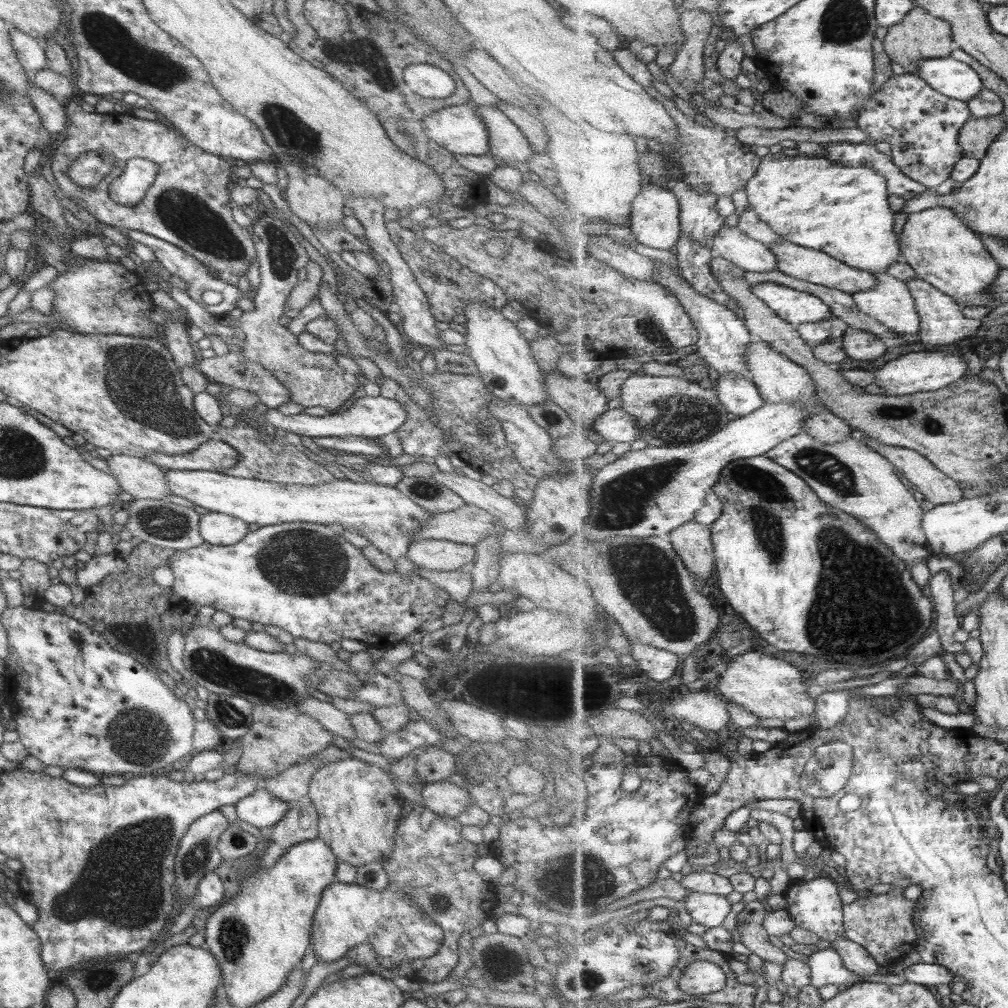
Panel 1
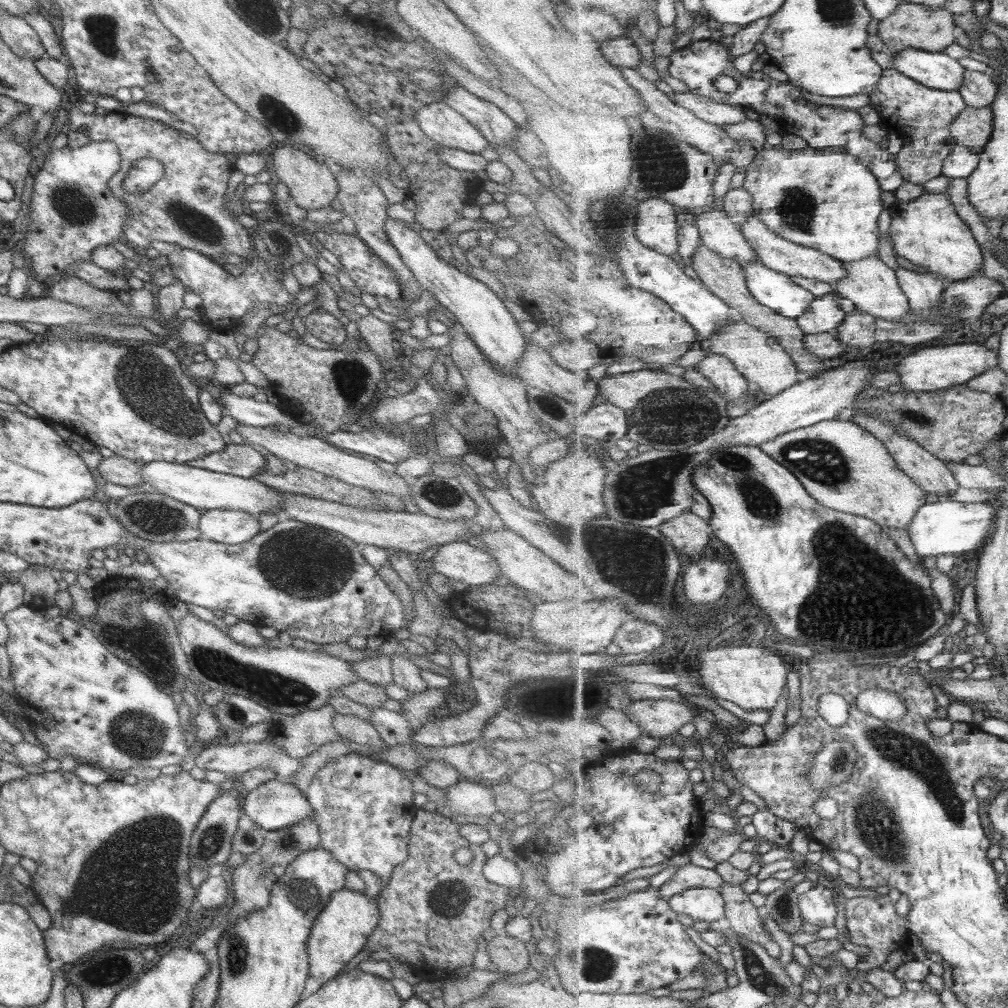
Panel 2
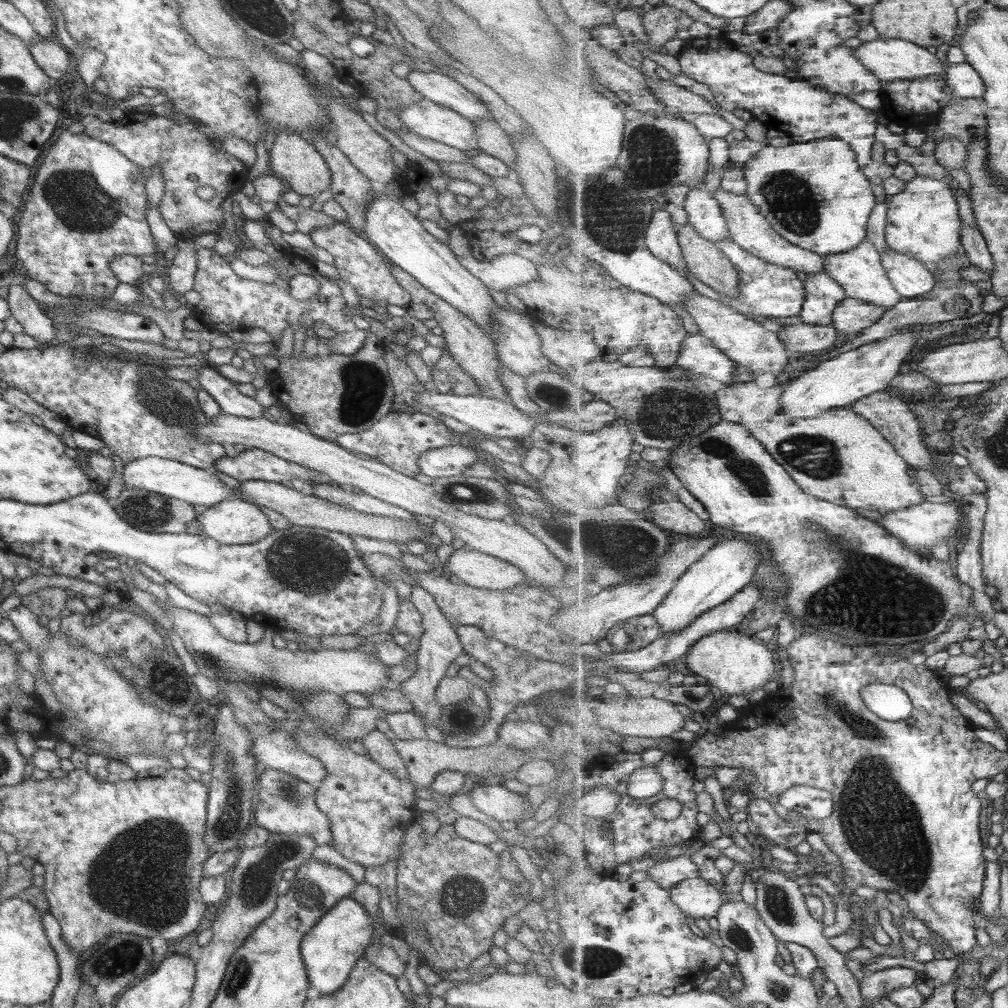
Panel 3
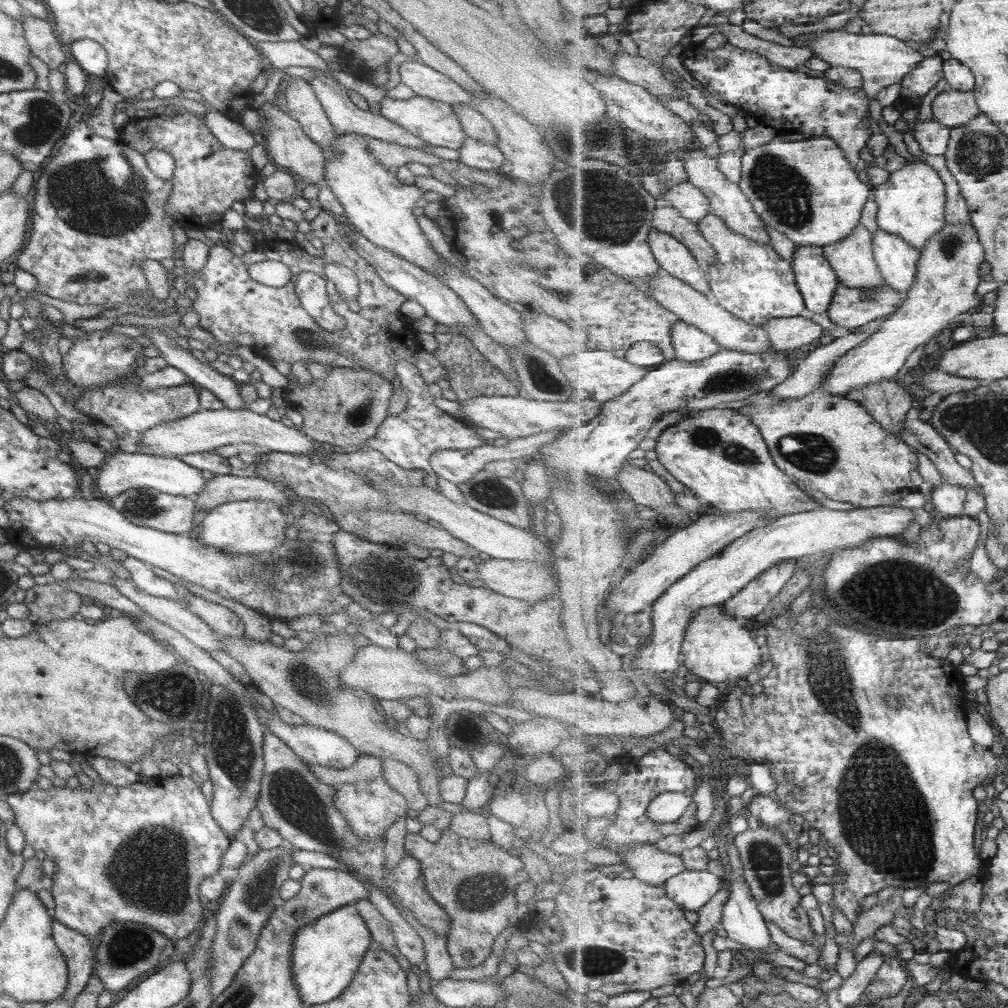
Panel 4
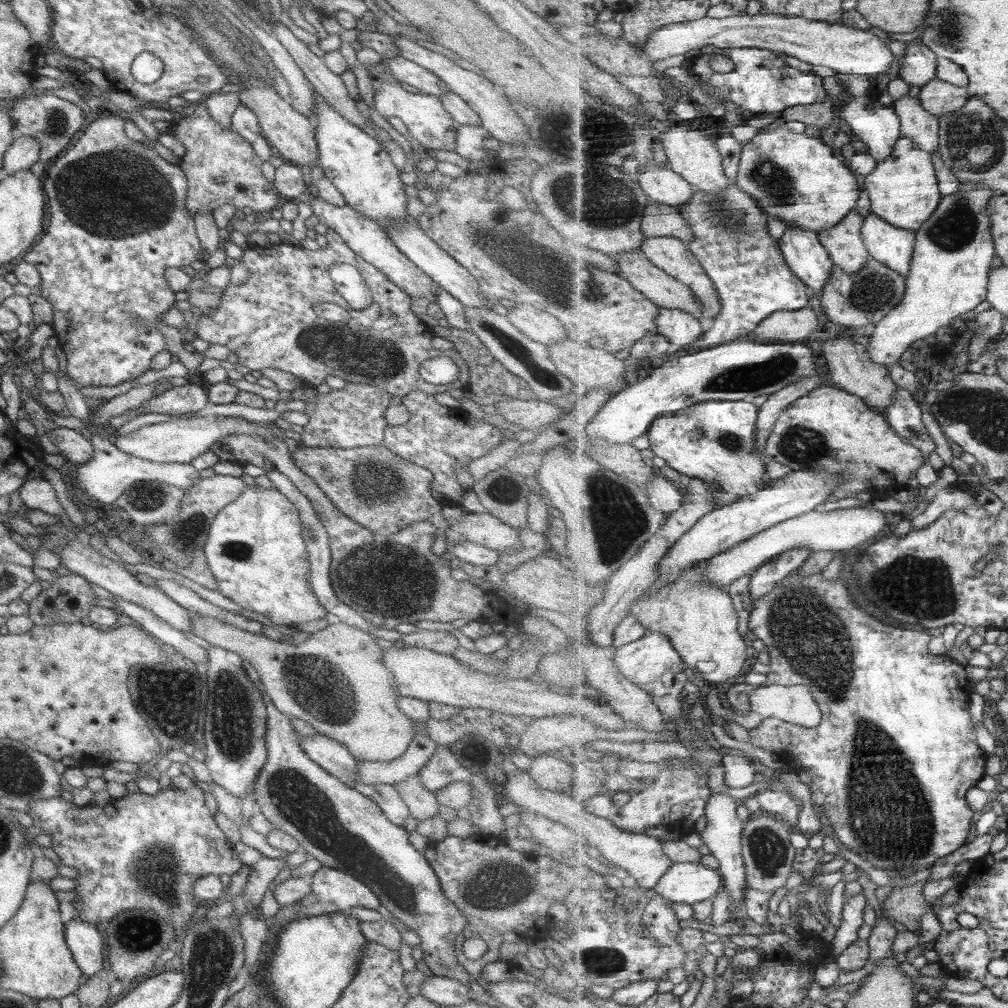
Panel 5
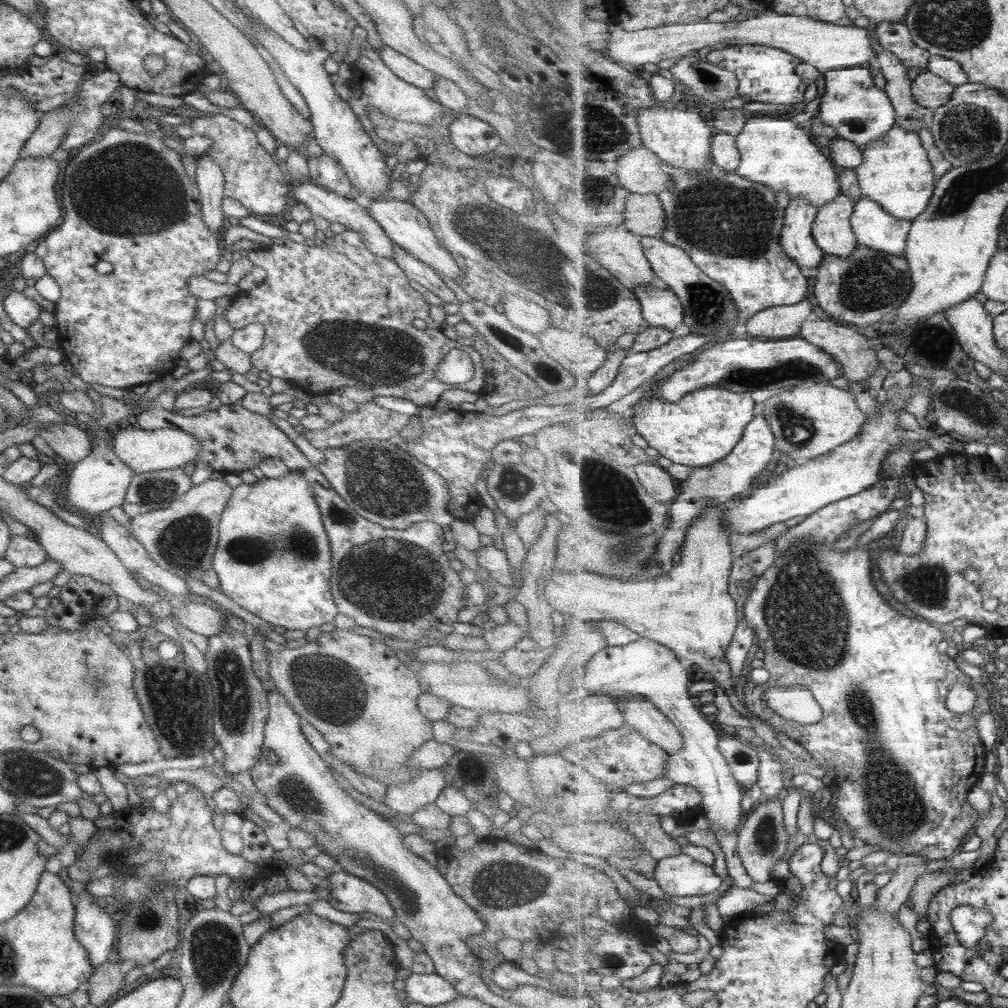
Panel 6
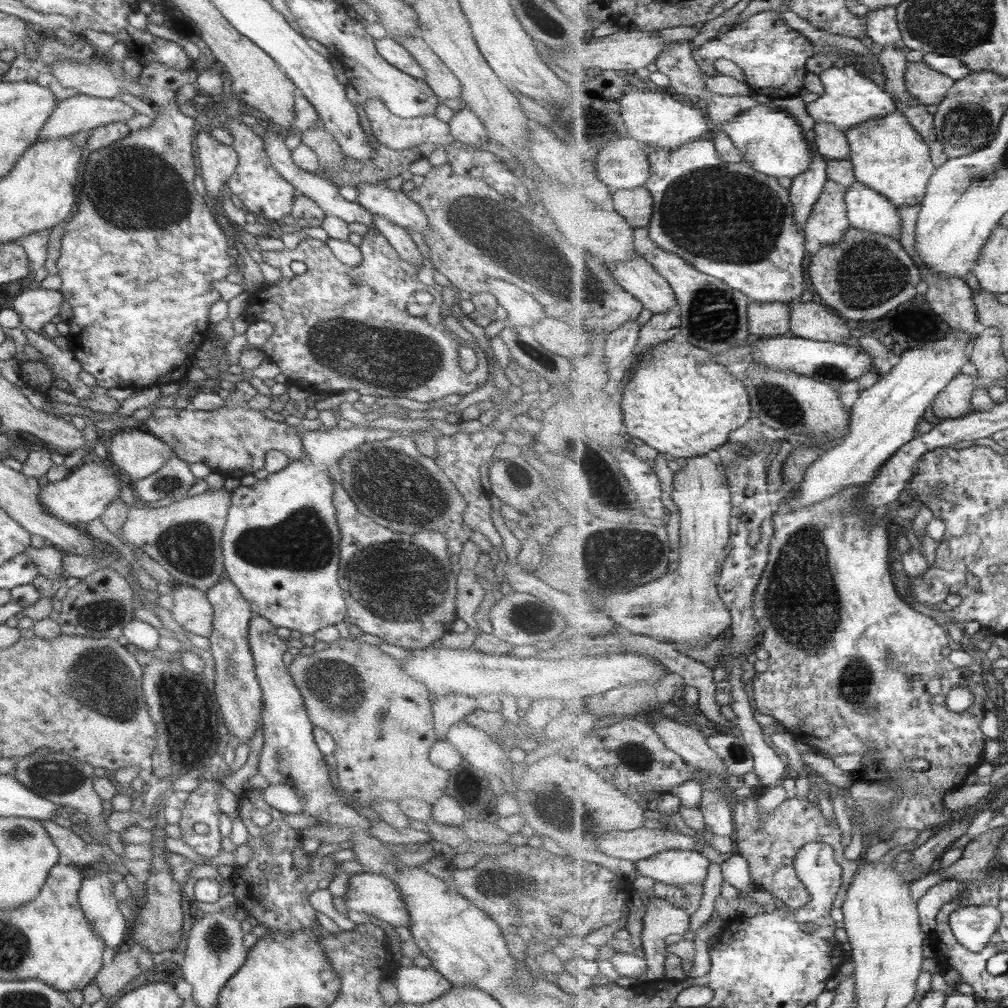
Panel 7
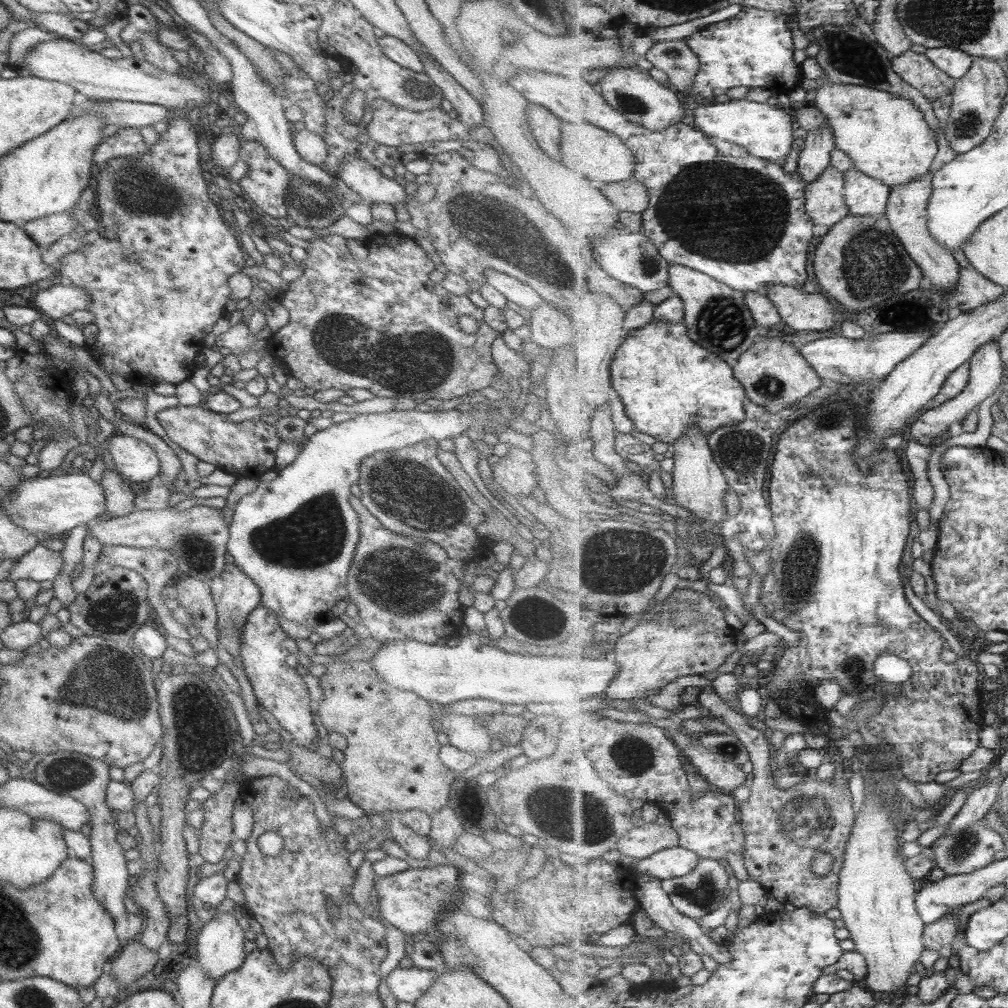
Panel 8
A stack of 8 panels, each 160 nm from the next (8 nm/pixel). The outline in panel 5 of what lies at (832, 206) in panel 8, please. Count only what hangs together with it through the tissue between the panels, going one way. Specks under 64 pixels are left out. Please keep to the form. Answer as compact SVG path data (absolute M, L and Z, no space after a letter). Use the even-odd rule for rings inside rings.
M855 208L838 225L818 232L834 264L849 274L857 273L871 258L862 237L863 223L864 216Z

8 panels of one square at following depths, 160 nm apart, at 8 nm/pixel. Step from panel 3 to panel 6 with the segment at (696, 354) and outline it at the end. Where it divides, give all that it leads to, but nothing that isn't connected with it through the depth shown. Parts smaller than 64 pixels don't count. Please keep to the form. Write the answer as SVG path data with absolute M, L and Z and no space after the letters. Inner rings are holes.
M665 285L633 287L633 292L643 306L643 318L650 326L675 330L679 324L685 324L685 308L675 292Z

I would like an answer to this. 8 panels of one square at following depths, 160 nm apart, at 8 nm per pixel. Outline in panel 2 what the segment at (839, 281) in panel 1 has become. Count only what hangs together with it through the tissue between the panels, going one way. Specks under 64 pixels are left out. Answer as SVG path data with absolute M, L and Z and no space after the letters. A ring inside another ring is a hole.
M756 214L751 215L740 225L740 228L743 231L743 236L756 250L759 260L773 270L789 276L802 276L803 278L811 278L811 280L819 280L819 282L827 282L831 286L834 286L837 281L841 281L847 276L847 269L843 261L833 258L830 254L825 254L814 247L801 246L799 243L791 242L779 236Z

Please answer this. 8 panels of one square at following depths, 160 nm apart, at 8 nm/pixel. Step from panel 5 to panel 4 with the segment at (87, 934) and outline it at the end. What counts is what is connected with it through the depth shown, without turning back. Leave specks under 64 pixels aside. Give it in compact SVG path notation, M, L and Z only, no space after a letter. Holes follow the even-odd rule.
M52 922L51 934L55 946L63 955L68 974L64 993L59 999L71 1004L92 974L94 950L91 950L90 939L57 922Z

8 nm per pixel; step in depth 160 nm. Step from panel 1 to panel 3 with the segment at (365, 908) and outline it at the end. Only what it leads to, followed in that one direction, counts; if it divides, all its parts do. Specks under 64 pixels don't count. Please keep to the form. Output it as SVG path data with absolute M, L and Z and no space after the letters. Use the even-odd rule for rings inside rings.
M350 897L335 901L330 910L300 940L300 957L309 983L306 1000L329 996L345 982L355 961L361 958L370 943L373 931L371 916L361 904Z

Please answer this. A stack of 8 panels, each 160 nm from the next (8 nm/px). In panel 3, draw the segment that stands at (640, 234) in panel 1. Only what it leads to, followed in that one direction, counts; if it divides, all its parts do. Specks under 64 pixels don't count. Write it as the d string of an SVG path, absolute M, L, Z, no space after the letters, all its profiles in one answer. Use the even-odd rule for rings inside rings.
M657 208L653 213L646 230L646 245L657 258L669 262L681 274L690 272L678 241L678 227L670 212Z

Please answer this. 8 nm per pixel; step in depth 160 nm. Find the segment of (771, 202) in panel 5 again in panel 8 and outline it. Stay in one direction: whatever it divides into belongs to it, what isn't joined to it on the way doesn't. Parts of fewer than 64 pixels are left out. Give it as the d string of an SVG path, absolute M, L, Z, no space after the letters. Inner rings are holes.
M733 100L712 105L699 105L693 110L692 123L708 137L734 142L744 146L753 156L764 158L779 164L785 164L787 154L793 148L793 130L796 122L793 111L778 104L751 102L751 100Z

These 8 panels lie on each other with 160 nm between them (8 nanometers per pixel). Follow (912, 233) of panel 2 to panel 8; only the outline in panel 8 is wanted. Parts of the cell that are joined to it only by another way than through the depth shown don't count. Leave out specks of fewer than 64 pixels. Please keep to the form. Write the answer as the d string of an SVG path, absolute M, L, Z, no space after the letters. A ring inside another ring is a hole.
M822 84L815 88L815 92L813 104L828 118L828 124L834 130L836 145L854 160L859 170L882 180L891 188L906 185L931 172L931 164L937 154L937 140L923 111L911 100L899 98L885 90L856 84Z

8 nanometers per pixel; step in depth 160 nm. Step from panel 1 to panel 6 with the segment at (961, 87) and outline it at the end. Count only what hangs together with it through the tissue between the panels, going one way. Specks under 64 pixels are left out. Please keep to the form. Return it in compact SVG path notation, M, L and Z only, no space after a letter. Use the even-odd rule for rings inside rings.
M773 10L749 19L739 17L723 23L705 20L691 24L669 24L633 32L612 20L609 22L609 30L612 37L608 40L606 56L626 68L637 70L651 62L659 64L667 58L687 57L693 50L701 50L705 46L719 43L727 43L728 46L774 46L802 58L805 63L818 68L822 73L842 68L867 67L870 60L877 57L869 38L869 30L865 27L841 26L817 18L779 14Z

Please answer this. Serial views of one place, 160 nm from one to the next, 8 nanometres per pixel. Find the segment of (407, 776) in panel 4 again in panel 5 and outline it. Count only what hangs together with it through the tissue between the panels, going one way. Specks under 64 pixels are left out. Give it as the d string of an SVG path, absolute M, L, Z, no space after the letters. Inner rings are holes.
M407 777L407 779L395 783L393 788L397 790L401 802L405 804L408 816L416 821L427 820L437 815L435 795L421 787L419 777Z

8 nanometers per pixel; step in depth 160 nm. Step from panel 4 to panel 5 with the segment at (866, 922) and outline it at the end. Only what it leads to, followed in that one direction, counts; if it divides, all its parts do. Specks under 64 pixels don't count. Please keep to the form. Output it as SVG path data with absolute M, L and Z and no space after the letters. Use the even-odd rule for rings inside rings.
M917 881L912 885L895 887L888 895L882 910L884 914L892 916L893 920L901 923L908 931L921 928L921 916L927 913L927 902L923 894L924 881Z

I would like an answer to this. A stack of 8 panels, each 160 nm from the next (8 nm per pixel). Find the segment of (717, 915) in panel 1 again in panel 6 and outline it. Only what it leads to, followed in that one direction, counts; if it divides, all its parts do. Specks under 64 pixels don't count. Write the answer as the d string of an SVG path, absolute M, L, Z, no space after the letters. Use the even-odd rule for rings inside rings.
M684 853L659 861L654 874L660 888L673 896L705 896L726 887L711 866Z

